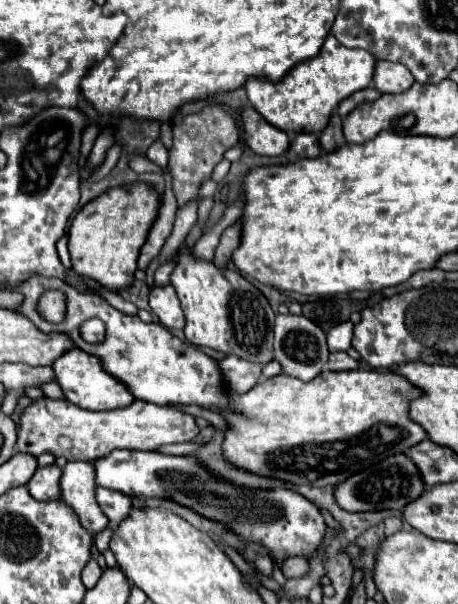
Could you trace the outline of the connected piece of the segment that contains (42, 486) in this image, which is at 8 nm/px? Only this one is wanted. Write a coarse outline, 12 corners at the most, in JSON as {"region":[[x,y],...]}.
{"region":[[56,465],[40,467],[28,481],[38,501],[60,499],[62,471]]}

